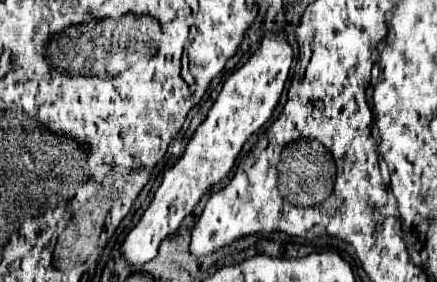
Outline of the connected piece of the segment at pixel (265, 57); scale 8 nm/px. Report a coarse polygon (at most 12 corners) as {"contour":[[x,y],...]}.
{"contour":[[265,34],[125,238],[129,264],[229,174],[273,116],[293,52]]}

